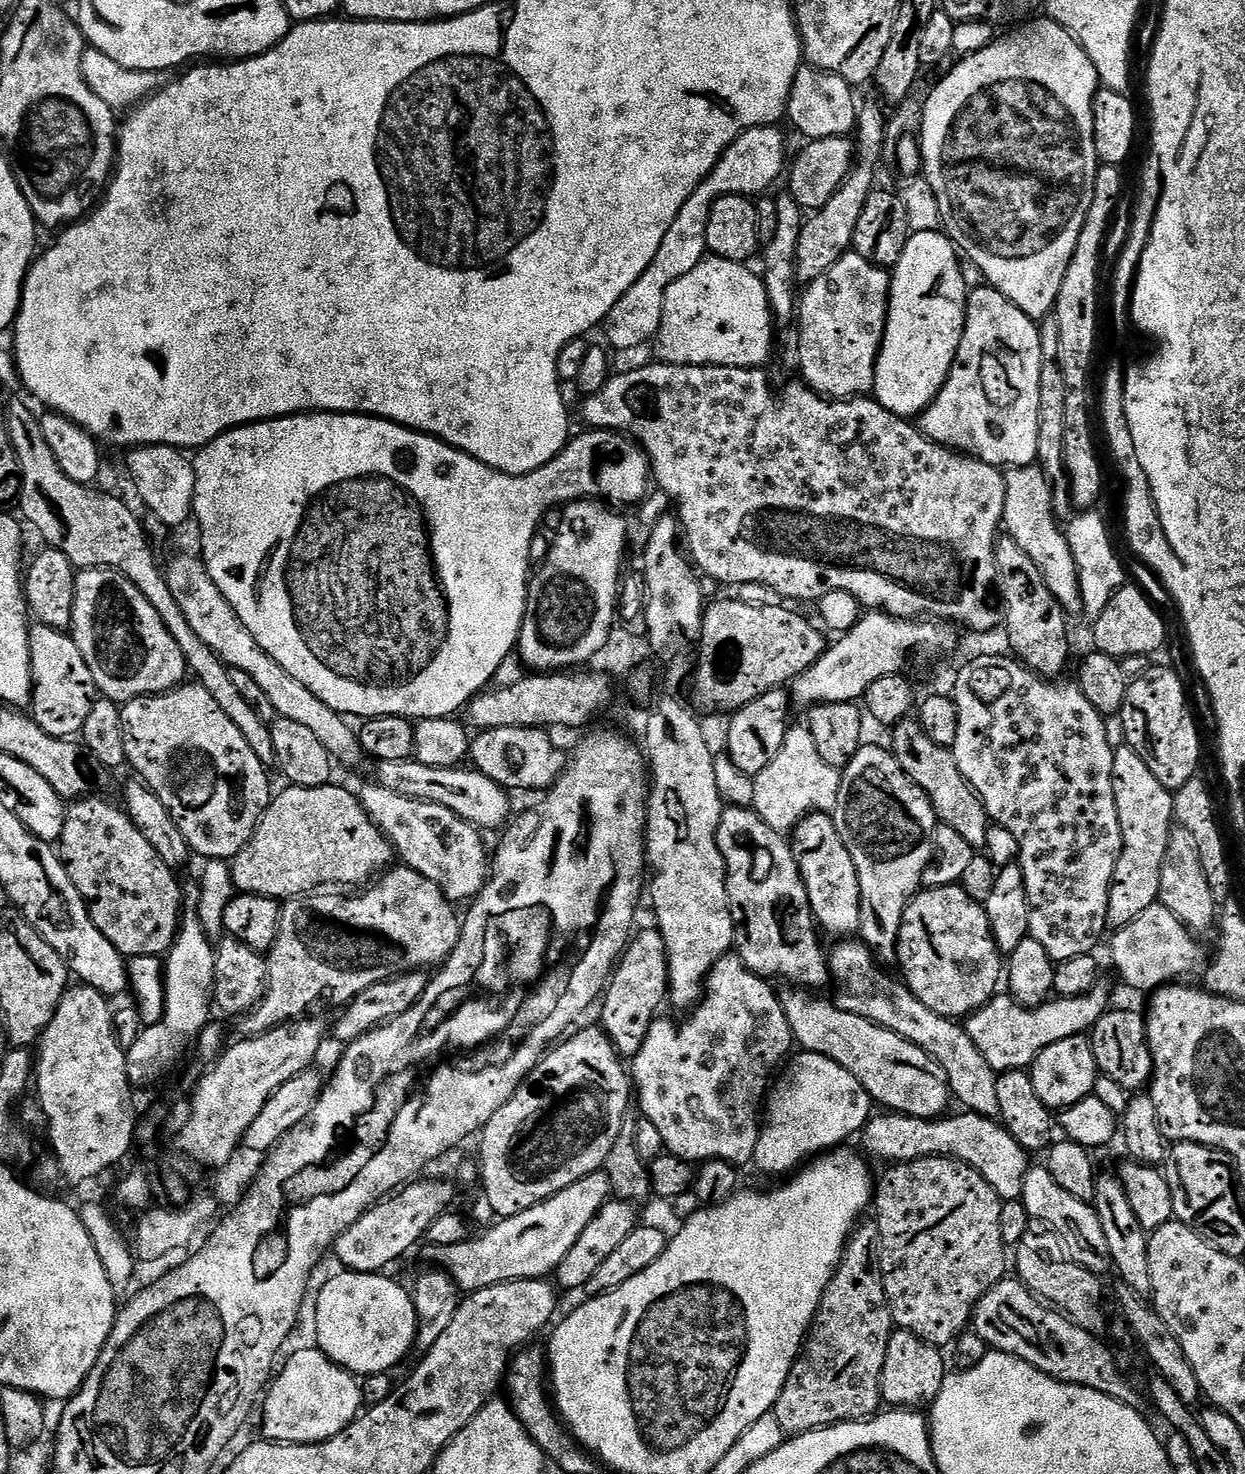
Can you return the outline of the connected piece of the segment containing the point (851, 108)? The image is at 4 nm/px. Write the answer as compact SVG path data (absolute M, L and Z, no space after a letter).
M802 66L796 71L794 86L790 90L790 98L786 101L786 116L798 131L808 140L821 140L835 136L848 136L855 129L858 100L852 97L853 85L848 84L838 74L823 72L821 68Z

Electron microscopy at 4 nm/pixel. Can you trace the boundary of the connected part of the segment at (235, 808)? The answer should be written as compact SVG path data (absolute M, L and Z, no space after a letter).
M185 682L180 687L173 688L171 692L162 692L159 696L139 696L123 705L120 713L122 714L122 742L126 742L127 767L129 769L132 767L136 771L133 773L144 781L144 785L156 795L158 802L162 802L162 806L166 806L166 810L170 810L170 818L174 818L174 822L178 822L178 830L182 830L189 849L195 855L197 852L200 856L208 856L204 858L212 862L231 861L248 845L250 838L256 833L256 827L260 824L262 814L268 809L268 803L274 795L274 787L272 788L271 782L268 781L269 769L260 761L258 754L254 754L254 750L250 750L250 745L246 743L246 738L242 738L238 726L234 726L234 722L230 722L230 718L226 718L222 706L218 706L218 702L214 702L214 698L199 682Z

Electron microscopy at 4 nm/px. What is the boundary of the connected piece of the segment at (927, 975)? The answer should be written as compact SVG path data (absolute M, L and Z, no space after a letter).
M955 884L946 886L945 888L924 888L912 897L912 902L909 904L906 914L902 918L902 930L898 934L898 946L896 947L896 959L898 968L904 971L902 975L903 983L907 984L908 989L917 996L919 1000L925 1004L930 1010L934 1010L940 1016L949 1018L967 1018L980 1009L983 1004L989 1004L992 997L997 995L999 986L1002 984L1002 953L997 948L992 931L990 930L990 922L988 915L984 909L984 905L978 903L974 898L970 898L970 894L966 894L966 890Z

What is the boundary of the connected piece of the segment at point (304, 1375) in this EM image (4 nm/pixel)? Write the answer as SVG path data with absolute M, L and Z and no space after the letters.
M311 1346L312 1348L300 1348L282 1367L275 1373L274 1379L271 1381L270 1387L267 1389L266 1395L262 1400L262 1408L264 1404L264 1432L263 1439L273 1440L275 1444L321 1444L324 1440L334 1438L342 1430L346 1430L346 1426L350 1426L361 1415L362 1405L364 1404L364 1389L361 1381L357 1379L353 1373L346 1371L342 1366L338 1366L329 1358L325 1352L321 1352L319 1347Z

